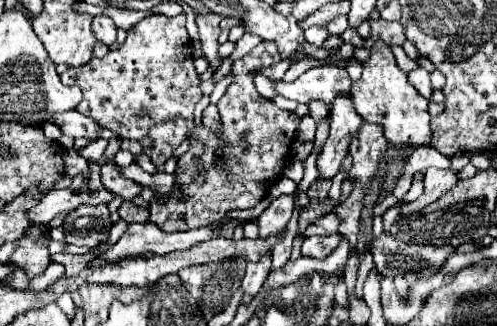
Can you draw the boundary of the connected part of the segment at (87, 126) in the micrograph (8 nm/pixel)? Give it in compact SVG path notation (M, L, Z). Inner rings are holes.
M67 111L63 115L53 117L55 125L61 127L61 131L69 137L85 137L85 139L97 139L97 133L101 133L101 127L91 121L89 117L81 115L79 111Z

